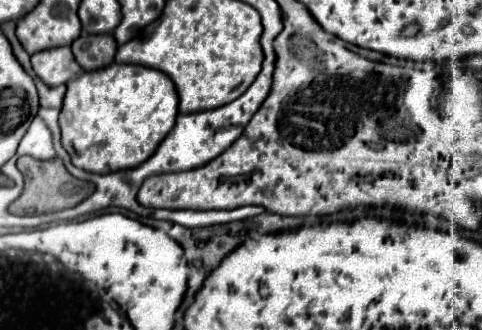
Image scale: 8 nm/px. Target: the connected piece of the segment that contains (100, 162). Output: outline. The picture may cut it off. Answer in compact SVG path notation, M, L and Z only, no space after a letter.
M108 65L100 71L82 73L68 85L64 105L60 109L62 147L68 151L72 163L90 173L114 173L132 169L154 155L156 147L176 125L178 117L178 93L166 73L148 69L142 65Z

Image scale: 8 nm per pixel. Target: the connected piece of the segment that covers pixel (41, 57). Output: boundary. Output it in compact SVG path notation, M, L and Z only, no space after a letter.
M68 45L34 53L32 67L46 85L68 83L72 77L76 77L82 71L76 59L72 57L72 49Z

